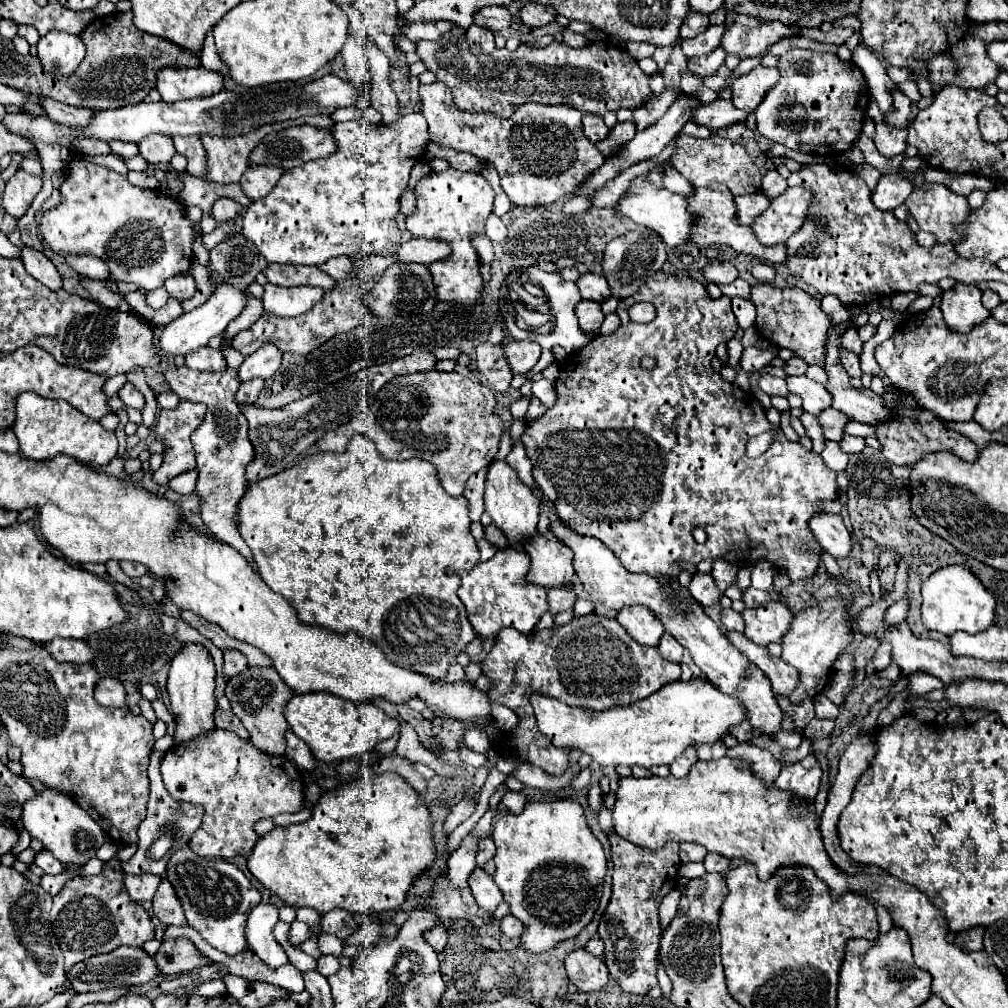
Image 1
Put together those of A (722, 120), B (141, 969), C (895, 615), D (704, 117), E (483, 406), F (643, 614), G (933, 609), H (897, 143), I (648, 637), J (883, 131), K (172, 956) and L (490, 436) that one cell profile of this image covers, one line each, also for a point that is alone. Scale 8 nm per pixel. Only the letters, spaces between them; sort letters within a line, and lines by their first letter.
A D
B
C
E L
F I
G
H J
K

